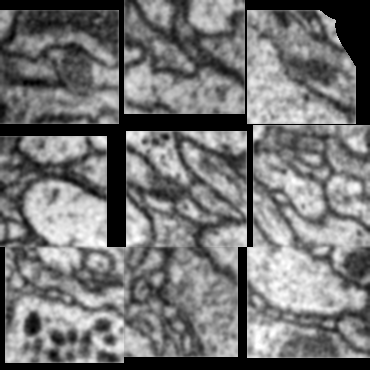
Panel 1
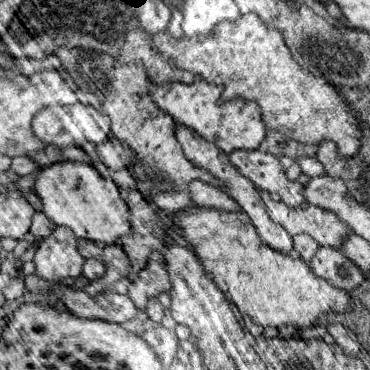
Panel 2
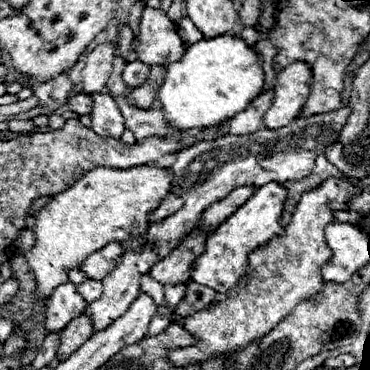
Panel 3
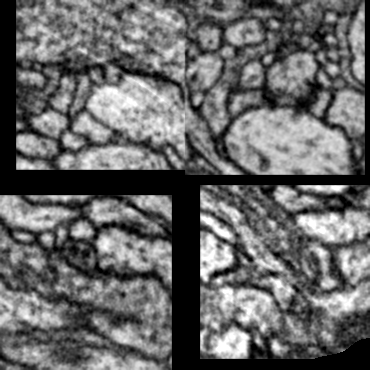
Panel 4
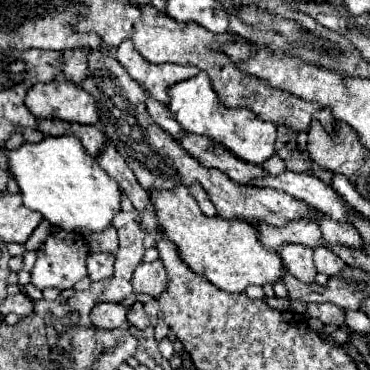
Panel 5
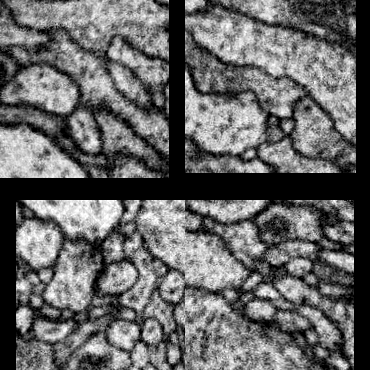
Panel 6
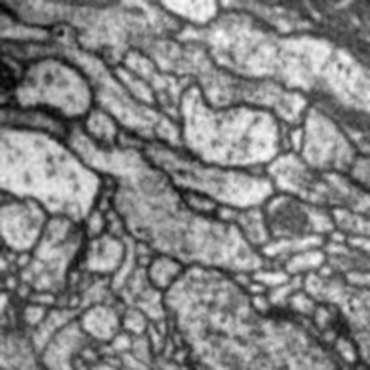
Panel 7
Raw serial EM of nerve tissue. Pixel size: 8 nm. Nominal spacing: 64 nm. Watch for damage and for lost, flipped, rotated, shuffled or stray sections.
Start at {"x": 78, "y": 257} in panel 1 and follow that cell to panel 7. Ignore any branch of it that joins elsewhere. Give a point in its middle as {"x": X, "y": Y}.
{"x": 60, "y": 244}

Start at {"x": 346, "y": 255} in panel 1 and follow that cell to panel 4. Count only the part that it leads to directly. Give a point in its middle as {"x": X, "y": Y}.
{"x": 52, "y": 122}

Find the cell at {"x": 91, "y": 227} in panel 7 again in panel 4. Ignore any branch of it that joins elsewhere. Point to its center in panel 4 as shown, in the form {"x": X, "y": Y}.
{"x": 239, "y": 100}

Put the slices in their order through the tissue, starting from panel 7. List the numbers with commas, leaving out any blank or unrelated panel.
7, 6, 5, 4, 3, 2, 1

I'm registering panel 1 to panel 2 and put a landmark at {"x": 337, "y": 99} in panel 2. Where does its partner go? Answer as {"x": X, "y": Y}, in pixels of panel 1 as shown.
{"x": 317, "y": 106}

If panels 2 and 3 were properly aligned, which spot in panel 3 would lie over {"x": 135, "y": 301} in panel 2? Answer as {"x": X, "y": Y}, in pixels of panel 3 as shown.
{"x": 96, "y": 92}

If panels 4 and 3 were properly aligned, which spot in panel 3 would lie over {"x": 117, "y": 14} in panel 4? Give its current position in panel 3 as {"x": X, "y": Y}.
{"x": 5, "y": 172}

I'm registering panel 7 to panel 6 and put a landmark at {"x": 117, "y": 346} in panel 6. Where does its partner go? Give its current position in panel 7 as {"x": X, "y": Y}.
{"x": 97, "y": 331}

